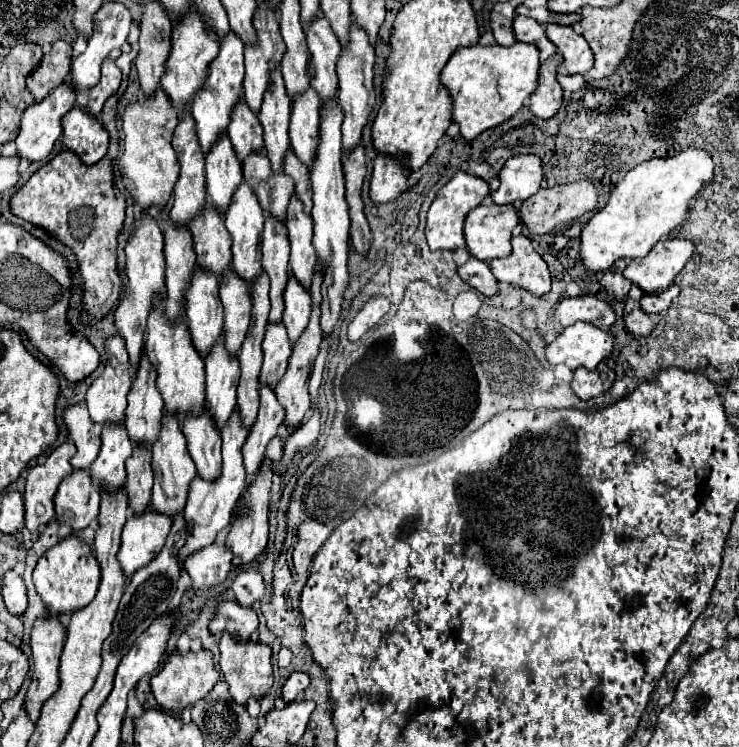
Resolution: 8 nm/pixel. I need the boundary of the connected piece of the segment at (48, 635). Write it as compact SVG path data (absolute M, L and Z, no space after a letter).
M54 615L48 619L38 619L38 623L34 623L34 631L32 631L32 639L30 639L32 659L34 659L34 675L32 675L32 683L30 683L26 699L24 699L24 709L34 725L38 721L40 709L46 703L46 699L50 699L60 687L58 665L60 665L60 655L62 655L62 647L64 647L64 633L66 633L64 627L60 625L58 617L54 617Z

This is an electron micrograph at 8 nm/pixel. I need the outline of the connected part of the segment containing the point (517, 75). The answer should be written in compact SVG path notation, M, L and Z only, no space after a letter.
M514 43L512 47L472 45L456 49L442 69L442 85L454 99L452 119L460 125L462 137L474 139L482 131L508 121L536 91L538 69L538 47L530 43Z

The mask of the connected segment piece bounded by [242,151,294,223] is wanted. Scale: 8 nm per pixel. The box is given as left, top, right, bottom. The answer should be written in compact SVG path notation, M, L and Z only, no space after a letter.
M264 151L246 157L246 161L242 161L242 171L244 181L250 183L264 213L286 223L286 209L294 195L294 183L282 171L272 171Z

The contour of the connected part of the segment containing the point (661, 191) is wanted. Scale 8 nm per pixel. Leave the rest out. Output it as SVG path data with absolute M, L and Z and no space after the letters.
M686 147L674 157L652 157L648 161L638 163L614 187L606 207L602 207L582 229L580 259L584 261L586 269L598 273L612 267L614 261L620 257L636 259L648 255L664 235L670 235L670 231L674 231L678 225L682 225L688 219L690 201L696 197L698 191L702 191L714 179L714 175L716 175L716 163L712 161L712 155L706 149L698 149L698 147Z

